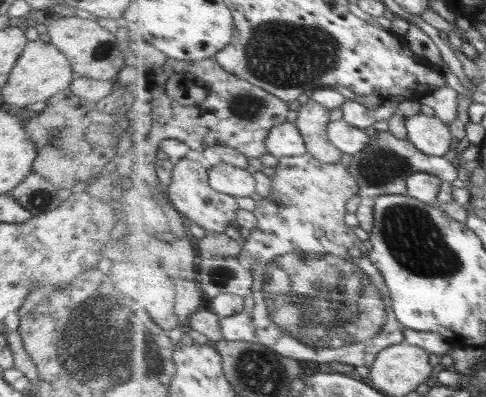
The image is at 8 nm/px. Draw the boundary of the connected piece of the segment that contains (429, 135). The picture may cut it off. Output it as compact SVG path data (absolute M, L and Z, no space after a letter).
M424 115L406 116L409 132L409 141L424 153L444 157L451 151L453 145L453 133L451 124L440 117Z

